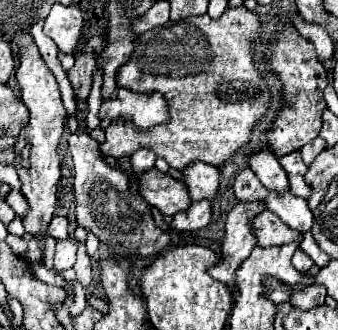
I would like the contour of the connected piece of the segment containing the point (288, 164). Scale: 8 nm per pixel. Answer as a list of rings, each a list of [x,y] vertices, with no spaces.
[[[299,150],[297,152],[291,152],[283,158],[279,158],[279,164],[283,166],[283,170],[287,172],[289,176],[289,188],[295,196],[301,196],[301,198],[309,198],[311,196],[311,188],[307,186],[305,182],[305,174],[307,174],[307,164],[301,160],[301,154]]]

